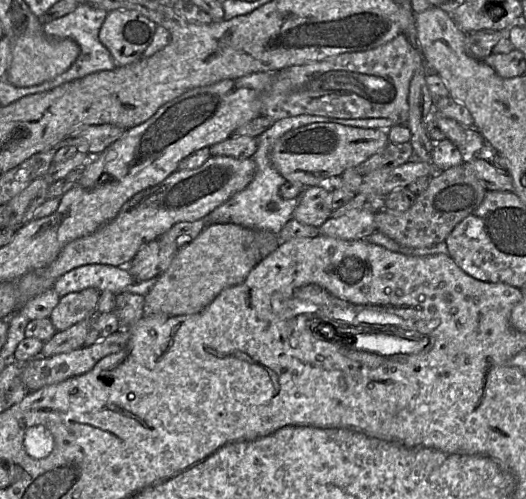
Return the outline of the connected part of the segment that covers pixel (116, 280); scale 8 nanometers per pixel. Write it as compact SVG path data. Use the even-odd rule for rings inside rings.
M88 264L62 275L53 288L60 298L87 288L95 288L99 292L110 291L116 295L129 292L145 296L156 280L157 278L139 281L131 275L127 267Z

